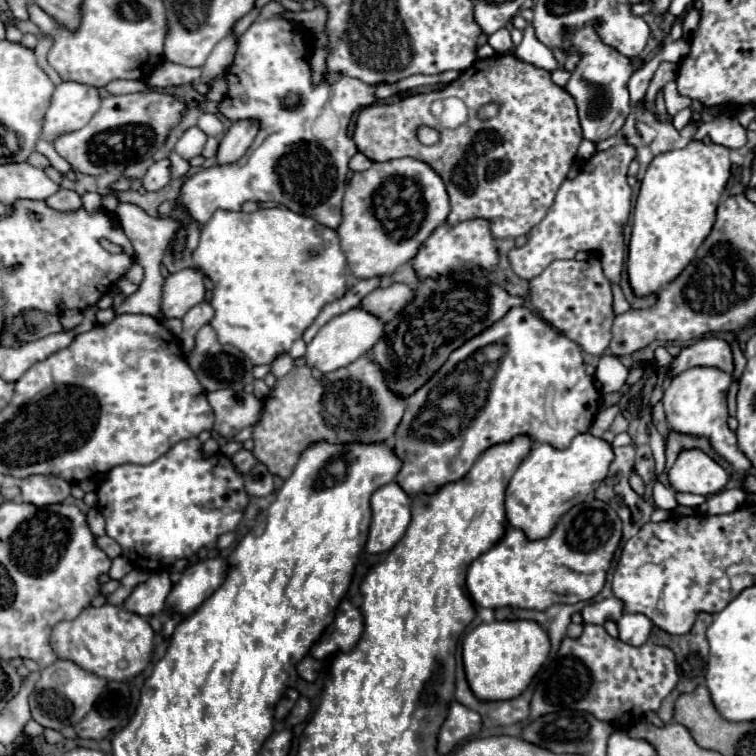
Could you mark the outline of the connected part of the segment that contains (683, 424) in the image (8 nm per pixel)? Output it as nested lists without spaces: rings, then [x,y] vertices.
[[[693,367],[679,373],[671,385],[663,393],[663,409],[667,427],[673,433],[685,433],[693,437],[703,437],[711,443],[715,455],[725,459],[733,471],[747,473],[751,469],[751,461],[737,447],[737,437],[727,425],[727,391],[731,385],[731,375],[715,367]]]

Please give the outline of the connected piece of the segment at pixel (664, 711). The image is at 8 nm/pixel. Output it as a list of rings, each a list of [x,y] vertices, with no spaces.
[[[699,613],[693,629],[691,629],[689,633],[685,633],[685,635],[671,635],[671,633],[665,633],[665,631],[661,631],[661,629],[657,629],[657,627],[651,631],[651,637],[649,637],[649,639],[651,639],[653,643],[657,643],[657,645],[667,645],[667,647],[671,647],[671,649],[675,651],[675,655],[677,655],[677,667],[679,667],[679,683],[677,683],[677,687],[671,691],[671,695],[663,699],[663,703],[661,703],[661,707],[659,707],[659,711],[657,711],[657,715],[659,715],[659,719],[661,719],[663,723],[669,723],[669,721],[671,721],[671,717],[673,717],[673,705],[675,705],[677,697],[679,697],[681,693],[691,693],[697,685],[701,685],[701,683],[705,681],[705,665],[707,665],[707,653],[709,653],[709,649],[707,649],[707,639],[705,639],[705,631],[707,631],[707,621],[705,621],[705,619],[713,619],[713,615],[709,615],[709,613]]]

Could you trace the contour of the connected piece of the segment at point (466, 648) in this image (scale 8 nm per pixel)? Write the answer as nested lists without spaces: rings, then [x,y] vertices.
[[[515,619],[481,623],[463,639],[463,665],[467,681],[473,693],[483,701],[503,701],[519,697],[527,689],[539,667],[545,663],[549,649],[551,643],[547,631],[535,621]]]

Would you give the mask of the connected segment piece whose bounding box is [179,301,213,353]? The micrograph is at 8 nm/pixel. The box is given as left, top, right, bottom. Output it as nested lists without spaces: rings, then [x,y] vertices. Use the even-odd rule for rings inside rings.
[[[207,301],[191,307],[191,309],[185,313],[185,317],[183,317],[183,333],[181,333],[181,337],[179,337],[181,349],[183,349],[185,353],[189,353],[189,351],[193,349],[195,333],[197,333],[203,325],[207,325],[207,323],[211,321],[211,317],[213,317],[213,309],[211,309],[211,305],[209,305]]]

